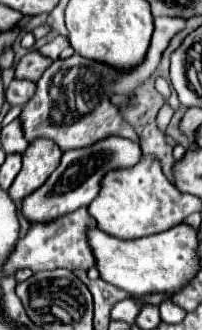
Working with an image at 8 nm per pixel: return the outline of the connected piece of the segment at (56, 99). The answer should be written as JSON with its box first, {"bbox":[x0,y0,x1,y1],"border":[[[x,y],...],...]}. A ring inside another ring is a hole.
{"bbox":[20,17,184,151],"border":[[[156,17],[154,25],[156,25],[156,29],[152,35],[148,57],[146,57],[144,65],[136,67],[132,73],[116,73],[116,69],[108,69],[106,65],[92,63],[76,53],[68,59],[54,61],[44,71],[44,75],[38,79],[34,97],[22,109],[20,123],[22,123],[22,133],[24,133],[26,141],[46,137],[46,139],[52,139],[54,143],[58,143],[58,147],[62,151],[90,147],[112,135],[140,141],[136,131],[120,117],[120,111],[110,103],[110,95],[112,93],[130,95],[130,93],[134,93],[136,87],[140,87],[154,73],[154,69],[160,63],[162,51],[168,47],[170,39],[180,29],[184,29],[184,19],[182,17]]]}

